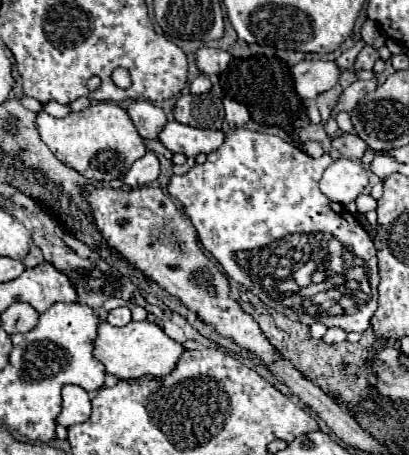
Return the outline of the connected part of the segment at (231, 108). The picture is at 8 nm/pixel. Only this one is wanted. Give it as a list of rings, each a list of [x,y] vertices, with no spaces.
[[[223,99],[223,105],[225,105],[225,121],[231,129],[243,127],[251,121],[251,115],[243,103],[237,103],[233,99]]]

